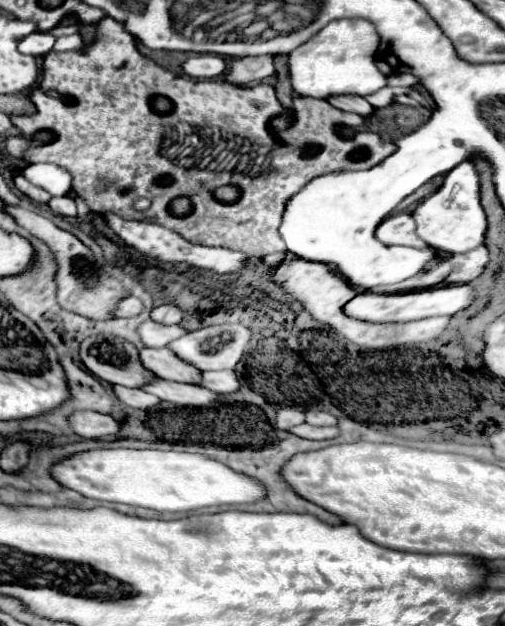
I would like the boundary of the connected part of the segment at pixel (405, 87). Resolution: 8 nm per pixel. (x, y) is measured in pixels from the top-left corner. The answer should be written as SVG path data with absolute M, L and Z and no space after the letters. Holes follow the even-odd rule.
M393 73L388 77L388 84L385 87L392 87L394 97L400 94L410 93L419 84L418 79L408 73ZM416 79L416 85L414 85Z

